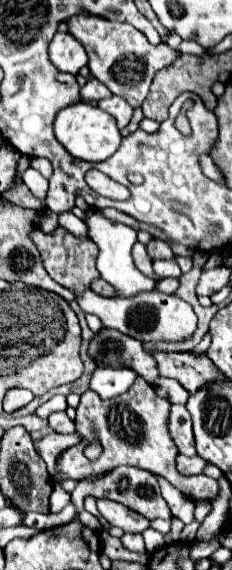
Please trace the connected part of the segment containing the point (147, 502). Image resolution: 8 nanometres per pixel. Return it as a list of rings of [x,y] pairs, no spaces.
[[[118,466],[112,474],[106,474],[104,478],[100,478],[100,480],[96,480],[96,482],[80,482],[80,484],[76,486],[76,492],[74,492],[74,494],[78,494],[78,498],[74,498],[76,504],[84,502],[84,498],[86,498],[88,494],[92,494],[92,496],[96,496],[96,498],[116,500],[116,502],[120,502],[120,504],[132,508],[134,512],[146,516],[148,520],[172,518],[170,508],[168,508],[166,500],[164,500],[162,494],[160,494],[160,488],[158,488],[156,478],[154,478],[150,472],[146,472],[146,470],[142,470],[142,468],[134,468],[134,466]]]

